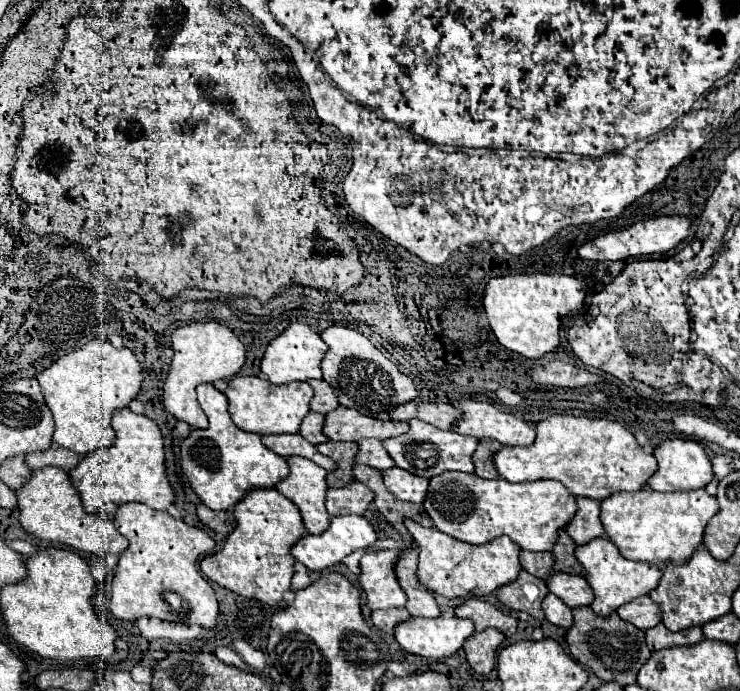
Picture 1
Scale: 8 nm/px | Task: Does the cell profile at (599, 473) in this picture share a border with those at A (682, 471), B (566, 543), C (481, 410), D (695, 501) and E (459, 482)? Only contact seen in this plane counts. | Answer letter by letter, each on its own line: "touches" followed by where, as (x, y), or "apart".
A: touches (655, 471)
B: apart
C: touches (527, 445)
D: touches (623, 491)
E: touches (541, 479)

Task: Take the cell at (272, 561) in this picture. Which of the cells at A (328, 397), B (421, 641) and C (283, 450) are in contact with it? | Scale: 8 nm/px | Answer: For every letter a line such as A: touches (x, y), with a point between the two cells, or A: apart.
A: apart
B: apart
C: apart

